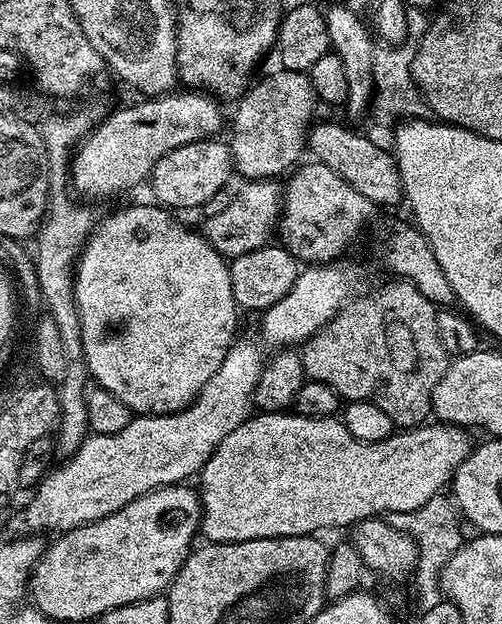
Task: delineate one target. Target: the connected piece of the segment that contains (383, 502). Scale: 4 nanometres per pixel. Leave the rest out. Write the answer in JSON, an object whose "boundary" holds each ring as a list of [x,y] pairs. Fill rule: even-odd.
{"boundary":[[[257,412],[247,419],[235,432],[229,433],[215,448],[215,452],[207,460],[199,475],[199,497],[201,500],[201,529],[202,535],[210,542],[246,542],[256,538],[290,538],[300,534],[316,535],[317,530],[325,530],[328,526],[352,527],[364,518],[384,516],[389,512],[411,512],[413,509],[421,508],[427,500],[431,500],[436,494],[442,493],[452,483],[455,472],[463,460],[467,460],[471,449],[469,442],[470,431],[463,426],[451,426],[448,424],[422,424],[412,428],[402,429],[394,432],[388,438],[378,442],[360,442],[344,424],[340,417],[330,416],[327,418],[316,418],[307,416],[300,412]]]}

